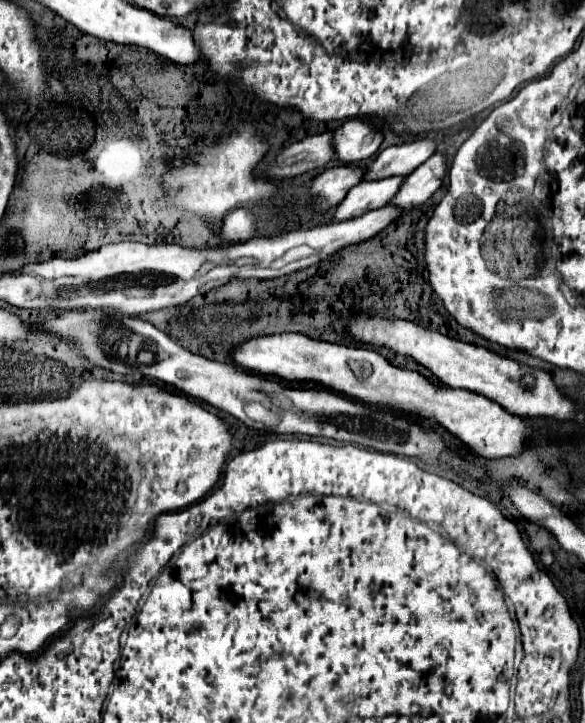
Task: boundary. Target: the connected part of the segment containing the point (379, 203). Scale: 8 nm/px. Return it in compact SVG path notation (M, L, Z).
M389 177L381 181L369 181L369 183L355 185L345 195L345 199L337 205L333 219L329 223L355 219L357 215L365 215L365 211L383 207L397 193L397 187L401 185L401 181L403 181L401 177Z

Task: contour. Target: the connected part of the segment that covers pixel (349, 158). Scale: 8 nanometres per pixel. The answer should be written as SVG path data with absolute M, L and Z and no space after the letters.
M345 121L333 131L335 159L343 165L359 165L369 161L379 149L383 137L367 121Z

